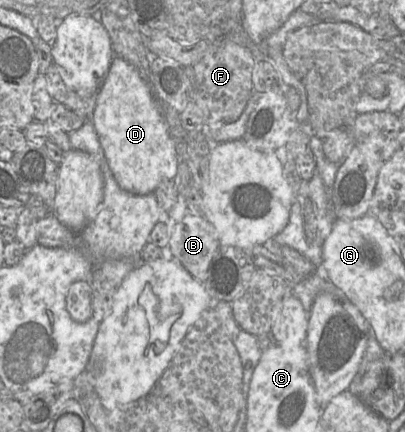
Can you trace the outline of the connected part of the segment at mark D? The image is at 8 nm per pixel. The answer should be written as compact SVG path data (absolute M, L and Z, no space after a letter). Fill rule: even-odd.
M114 56L112 59L109 70L95 96L95 108L90 119L108 165L121 189L133 194L145 195L153 193L163 180L169 180L175 176L177 159L168 126L152 95L152 90L142 80L136 68L125 59L119 56Z

